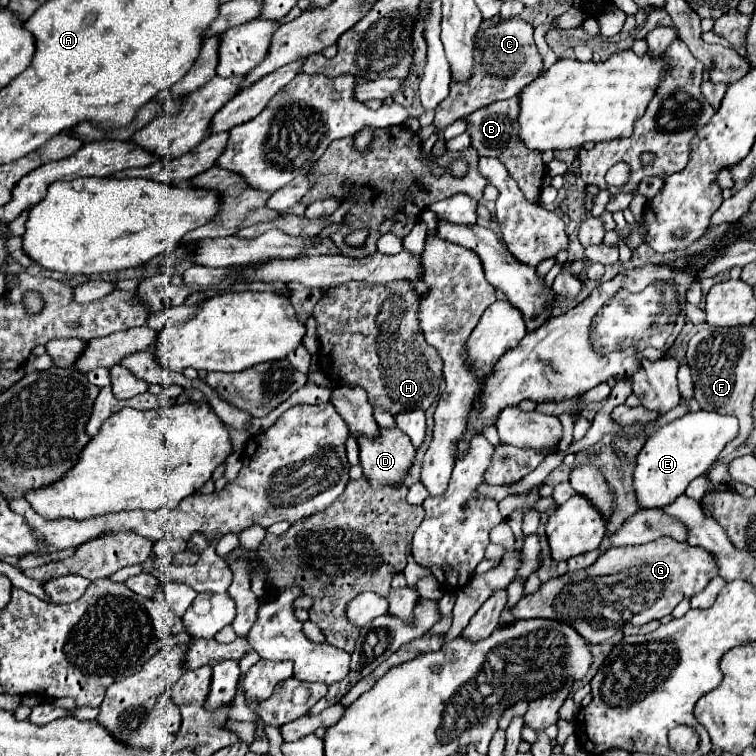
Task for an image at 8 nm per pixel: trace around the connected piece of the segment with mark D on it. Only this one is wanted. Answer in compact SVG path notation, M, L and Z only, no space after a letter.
M379 427L377 439L365 435L355 437L359 443L359 461L371 487L401 485L415 461L415 447L409 443L409 437L397 427Z

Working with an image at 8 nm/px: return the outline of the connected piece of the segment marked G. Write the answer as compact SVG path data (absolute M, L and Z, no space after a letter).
M661 537L647 545L603 551L591 567L575 573L565 573L563 577L543 583L537 593L523 595L523 599L513 607L513 615L517 619L543 617L569 623L589 645L595 645L611 639L625 625L645 625L653 619L671 615L671 611L681 599L693 597L697 591L703 591L705 585L715 575L717 575L717 563L709 551L703 551L701 547L691 547L689 543L679 543L671 537Z

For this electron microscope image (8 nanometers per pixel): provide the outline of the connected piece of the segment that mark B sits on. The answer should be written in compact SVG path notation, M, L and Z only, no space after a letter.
M519 97L497 101L497 103L491 103L489 107L473 111L473 115L469 115L469 117L463 117L465 123L467 123L465 131L471 137L471 147L475 147L481 157L497 157L507 167L509 175L517 181L517 185L525 193L525 197L531 203L539 203L539 193L541 193L541 181L543 181L545 165L541 161L541 153L539 151L527 149L517 139L517 131L519 131L517 115L519 115Z

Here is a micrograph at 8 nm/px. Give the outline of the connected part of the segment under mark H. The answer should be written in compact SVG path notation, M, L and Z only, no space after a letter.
M397 281L387 285L369 283L345 283L341 287L327 289L323 299L317 301L313 317L317 321L319 335L319 369L333 385L359 385L367 391L371 405L385 407L391 415L409 409L429 409L439 393L443 379L443 363L435 347L425 343L421 327L417 323L417 307L421 297L415 291L415 283Z

